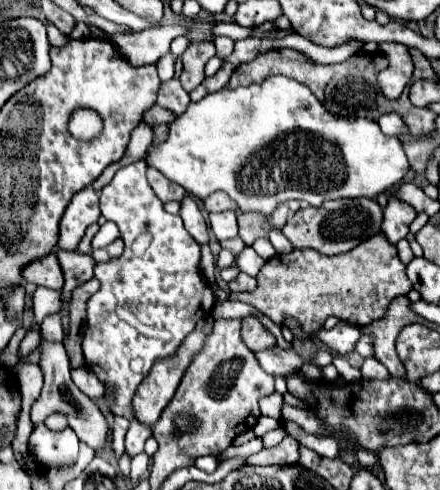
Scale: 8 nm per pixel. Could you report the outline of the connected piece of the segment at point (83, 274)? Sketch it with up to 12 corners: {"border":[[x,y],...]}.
{"border":[[57,250],[65,274],[65,306],[67,328],[67,302],[71,290],[93,278],[95,260],[77,250]]}

